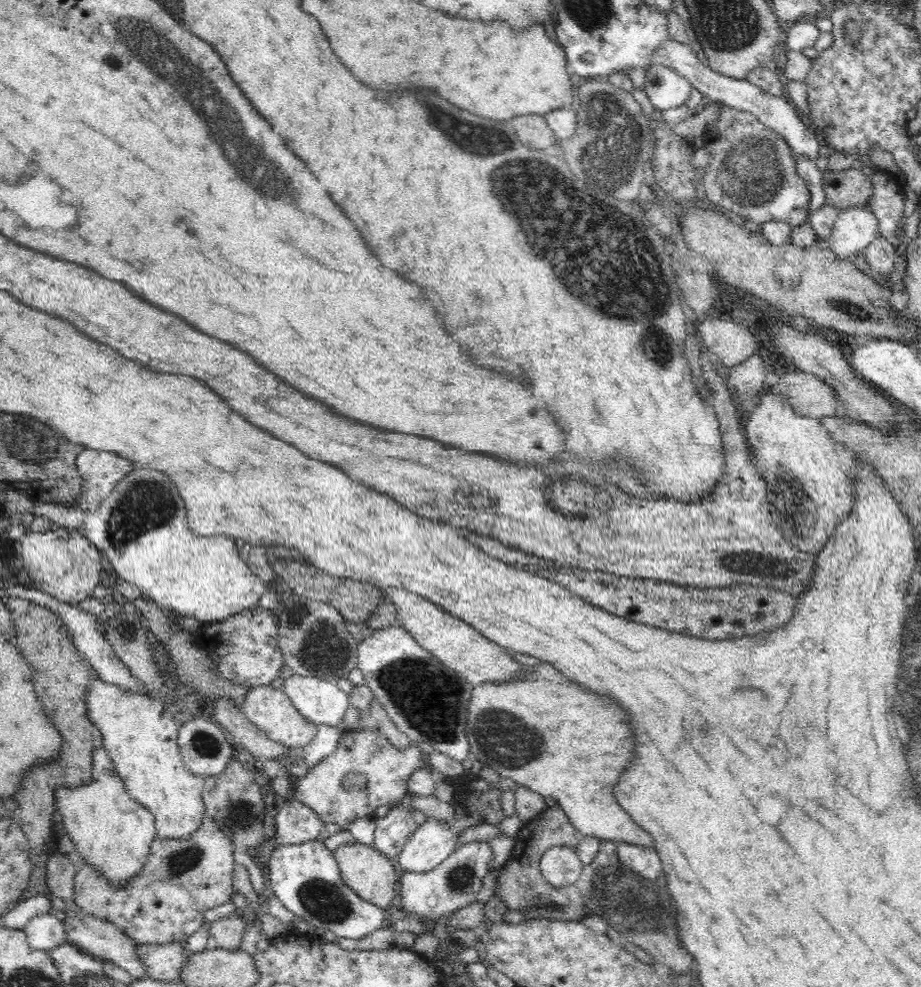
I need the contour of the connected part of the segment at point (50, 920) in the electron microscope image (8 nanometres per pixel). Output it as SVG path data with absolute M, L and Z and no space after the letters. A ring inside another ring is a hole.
M54 912L31 918L23 931L33 949L51 951L56 945L68 942L61 915Z

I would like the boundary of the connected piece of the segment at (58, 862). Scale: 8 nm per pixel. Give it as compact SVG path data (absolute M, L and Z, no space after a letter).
M56 852L52 855L48 860L47 874L46 884L53 896L65 901L73 898L76 866L68 855L63 852Z

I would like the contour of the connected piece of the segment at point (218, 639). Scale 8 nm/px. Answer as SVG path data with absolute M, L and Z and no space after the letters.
M254 605L226 620L202 623L198 630L193 631L193 636L195 644L212 658L220 675L249 689L255 686L268 686L272 680L280 677L280 668L285 665L285 658L278 647L278 625L279 617L274 615L273 609L263 610L259 605Z

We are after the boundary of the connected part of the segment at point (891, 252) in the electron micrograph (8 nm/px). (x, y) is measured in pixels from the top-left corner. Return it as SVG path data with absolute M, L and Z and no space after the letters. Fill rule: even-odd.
M881 236L874 238L865 250L865 259L874 278L879 278L879 282L884 286L893 288L894 283L888 276L894 272L894 263L897 261L894 244Z

